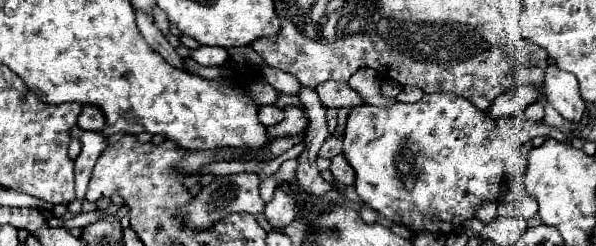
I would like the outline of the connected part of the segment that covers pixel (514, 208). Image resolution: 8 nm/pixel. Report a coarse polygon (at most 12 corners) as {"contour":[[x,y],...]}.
{"contour":[[530,195],[498,205],[498,217],[528,221],[538,213]]}

